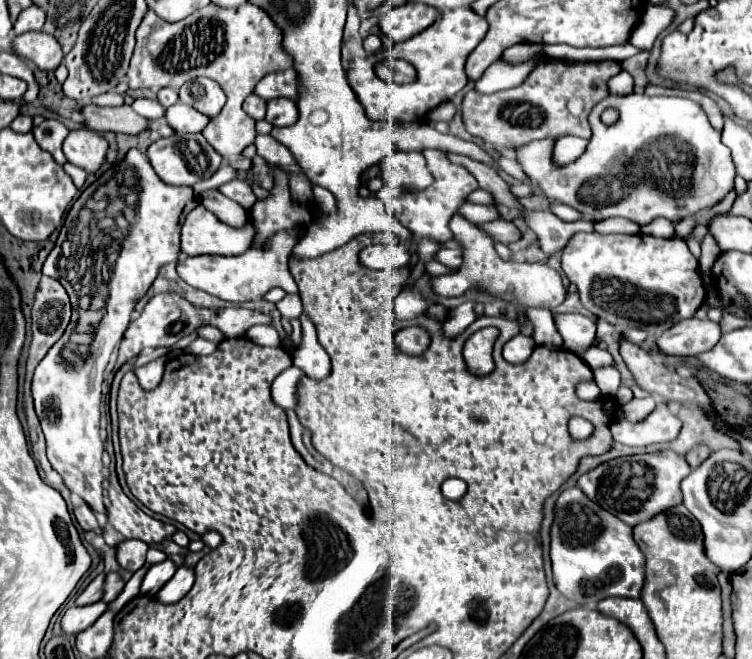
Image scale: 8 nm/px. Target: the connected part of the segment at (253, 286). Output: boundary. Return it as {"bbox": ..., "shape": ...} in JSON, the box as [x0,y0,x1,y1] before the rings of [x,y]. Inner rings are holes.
{"bbox":[177,230,301,302],"shape":[[[283,230],[273,234],[265,246],[249,248],[239,256],[179,256],[177,274],[189,286],[205,290],[227,302],[259,300],[275,286],[283,288],[289,294],[295,294],[297,284],[287,268],[287,258],[299,240],[301,240],[301,232]]]}

